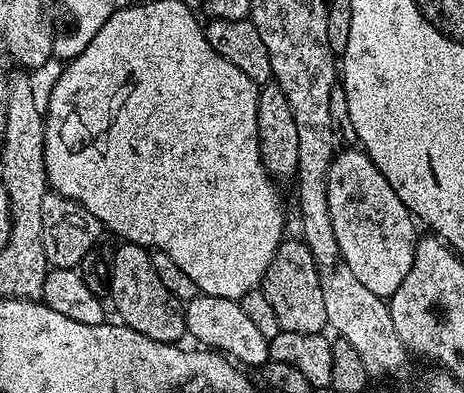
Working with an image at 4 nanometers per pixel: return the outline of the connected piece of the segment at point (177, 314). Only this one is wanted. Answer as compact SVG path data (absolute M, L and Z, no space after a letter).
M120 243L116 254L110 257L108 279L111 292L116 292L119 320L128 328L155 341L180 343L185 340L188 328L184 318L184 305L177 297L170 295L170 291L166 291L162 279L158 279L158 271L154 271L152 254L144 246Z

